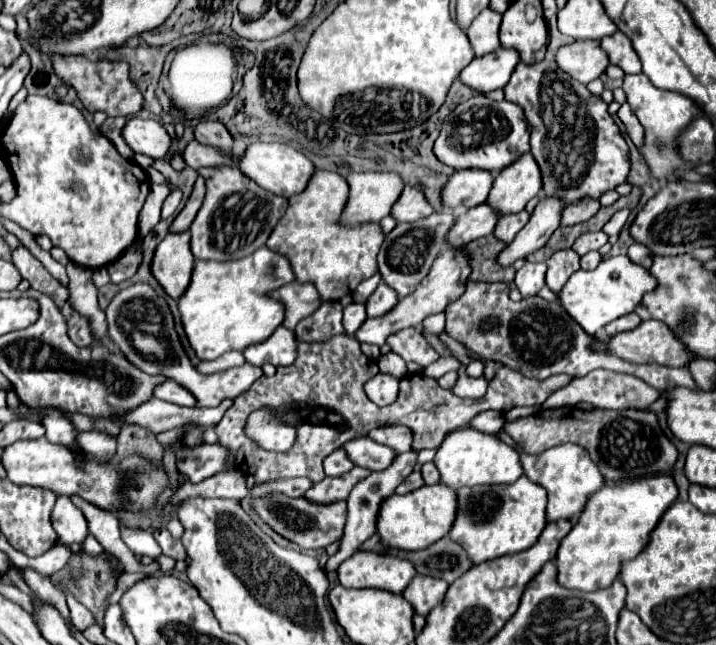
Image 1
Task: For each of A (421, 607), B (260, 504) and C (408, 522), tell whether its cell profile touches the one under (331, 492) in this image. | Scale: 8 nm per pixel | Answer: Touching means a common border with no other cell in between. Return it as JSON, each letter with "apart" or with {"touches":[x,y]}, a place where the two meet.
{"A":"apart","B":{"touches":[322,504]},"C":"apart"}

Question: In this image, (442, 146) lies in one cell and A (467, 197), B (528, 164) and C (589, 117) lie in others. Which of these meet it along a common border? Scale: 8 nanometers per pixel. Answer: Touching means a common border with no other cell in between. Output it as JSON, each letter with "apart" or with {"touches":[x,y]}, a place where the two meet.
{"A":{"touches":[475,167]},"B":{"touches":[512,162]},"C":{"touches":[524,117]}}

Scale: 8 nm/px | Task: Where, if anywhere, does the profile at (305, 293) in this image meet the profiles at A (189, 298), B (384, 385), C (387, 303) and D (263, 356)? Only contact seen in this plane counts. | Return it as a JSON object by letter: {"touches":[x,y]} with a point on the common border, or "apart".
{"A":{"touches":[280,300]},"B":"apart","C":"apart","D":{"touches":[287,327]}}

